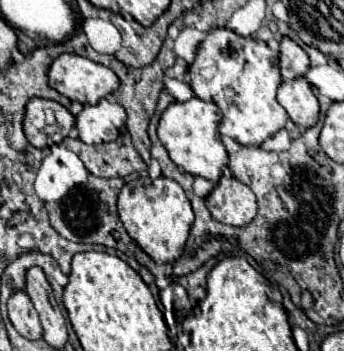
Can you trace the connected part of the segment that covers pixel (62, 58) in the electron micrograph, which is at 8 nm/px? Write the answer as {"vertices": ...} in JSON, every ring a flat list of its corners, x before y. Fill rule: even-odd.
{"vertices":[[59,54,51,62,47,78,51,88,81,104,97,104,119,86,111,68,77,54]]}

